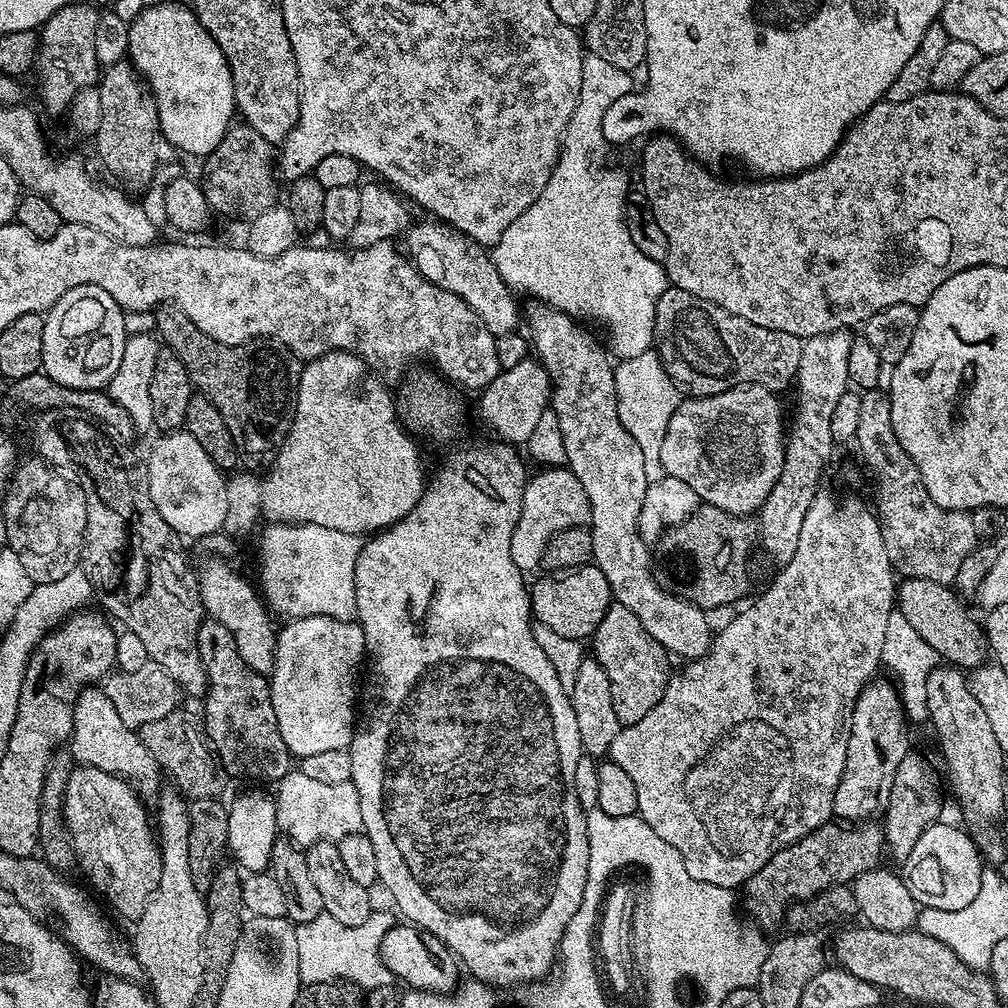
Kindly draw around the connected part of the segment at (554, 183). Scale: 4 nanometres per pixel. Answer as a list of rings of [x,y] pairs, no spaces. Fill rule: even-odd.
[[[591,54],[585,55],[582,62],[582,90],[578,94],[578,106],[574,106],[574,114],[564,131],[564,142],[560,150],[560,156],[557,158],[556,165],[552,171],[550,182],[546,182],[546,190],[542,190],[539,198],[526,210],[522,210],[522,214],[518,214],[518,218],[514,218],[514,222],[510,222],[510,226],[506,226],[502,238],[498,238],[498,242],[491,245],[490,248],[492,265],[498,270],[498,274],[506,281],[513,293],[529,292],[530,295],[536,296],[532,298],[535,298],[539,303],[548,304],[552,308],[559,309],[560,312],[567,312],[573,318],[589,316],[590,319],[597,320],[600,324],[605,324],[608,327],[609,345],[607,344],[607,347],[617,361],[625,360],[626,358],[638,358],[638,354],[646,354],[653,347],[654,314],[658,306],[658,298],[662,298],[662,294],[670,286],[668,273],[664,271],[663,263],[654,258],[646,258],[646,254],[642,254],[642,250],[638,250],[638,246],[634,246],[634,242],[630,238],[630,230],[626,219],[626,201],[630,191],[627,178],[622,173],[615,172],[610,165],[604,164],[608,160],[610,145],[604,138],[602,120],[606,110],[610,110],[610,106],[614,106],[614,102],[618,102],[618,98],[622,98],[628,92],[633,91],[632,78],[634,78],[632,72],[613,66],[611,62],[606,62],[603,58],[598,58]]]

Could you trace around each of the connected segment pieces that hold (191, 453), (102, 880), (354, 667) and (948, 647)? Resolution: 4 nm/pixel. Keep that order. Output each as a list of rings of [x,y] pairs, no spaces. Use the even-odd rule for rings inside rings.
[[[187,430],[169,432],[159,437],[161,440],[146,456],[148,469],[148,485],[150,498],[154,498],[154,506],[162,518],[166,518],[166,526],[170,526],[177,536],[201,538],[214,535],[226,525],[228,509],[228,480],[225,473],[202,450],[198,438],[194,438]]]
[[[76,766],[76,769],[67,773],[68,784],[65,787],[65,800],[64,800],[64,822],[68,828],[69,834],[72,836],[74,854],[76,855],[76,862],[79,871],[84,871],[88,875],[88,880],[105,896],[106,899],[112,903],[112,908],[120,916],[125,916],[129,922],[139,920],[140,915],[146,910],[146,906],[150,902],[150,898],[158,890],[160,879],[162,878],[162,862],[160,861],[160,845],[158,843],[157,833],[148,825],[148,818],[150,822],[150,812],[144,809],[145,801],[142,799],[139,792],[123,775],[115,772],[107,772],[101,768],[94,768],[91,766]]]
[[[307,616],[297,620],[288,620],[285,628],[279,629],[276,638],[276,664],[270,673],[270,687],[272,689],[272,701],[274,702],[274,718],[278,718],[278,734],[282,734],[282,742],[286,742],[289,753],[293,757],[303,758],[310,754],[319,754],[325,750],[342,750],[348,748],[352,742],[352,734],[358,727],[358,700],[356,704],[356,687],[361,687],[362,672],[360,676],[360,667],[365,667],[366,638],[362,626],[356,620],[339,620],[329,616]]]
[[[921,576],[899,581],[895,607],[918,630],[922,639],[936,651],[941,661],[961,670],[979,668],[986,660],[986,633],[981,621],[975,620],[964,606],[965,601],[949,585],[930,582]]]

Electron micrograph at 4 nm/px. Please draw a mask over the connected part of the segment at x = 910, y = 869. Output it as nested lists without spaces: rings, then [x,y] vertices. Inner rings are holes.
[[[937,822],[928,827],[914,842],[914,850],[902,862],[902,879],[906,890],[916,899],[917,905],[953,912],[962,910],[978,898],[982,886],[985,861],[972,837],[963,827]]]

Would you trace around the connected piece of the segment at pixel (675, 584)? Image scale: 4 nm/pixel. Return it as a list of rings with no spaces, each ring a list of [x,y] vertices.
[[[701,503],[691,520],[675,524],[656,541],[654,556],[659,563],[654,571],[658,586],[705,610],[732,604],[748,592],[748,555],[752,548],[754,552],[757,540],[757,525],[749,517],[732,516]]]

